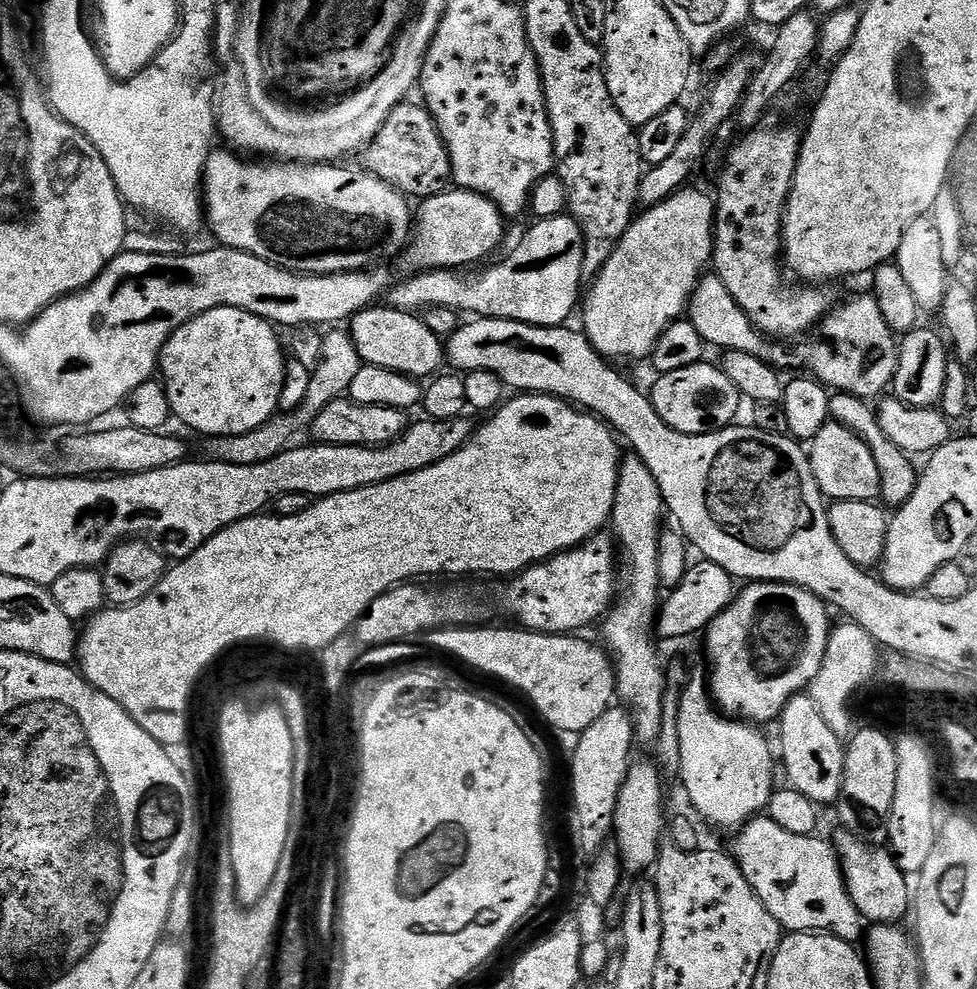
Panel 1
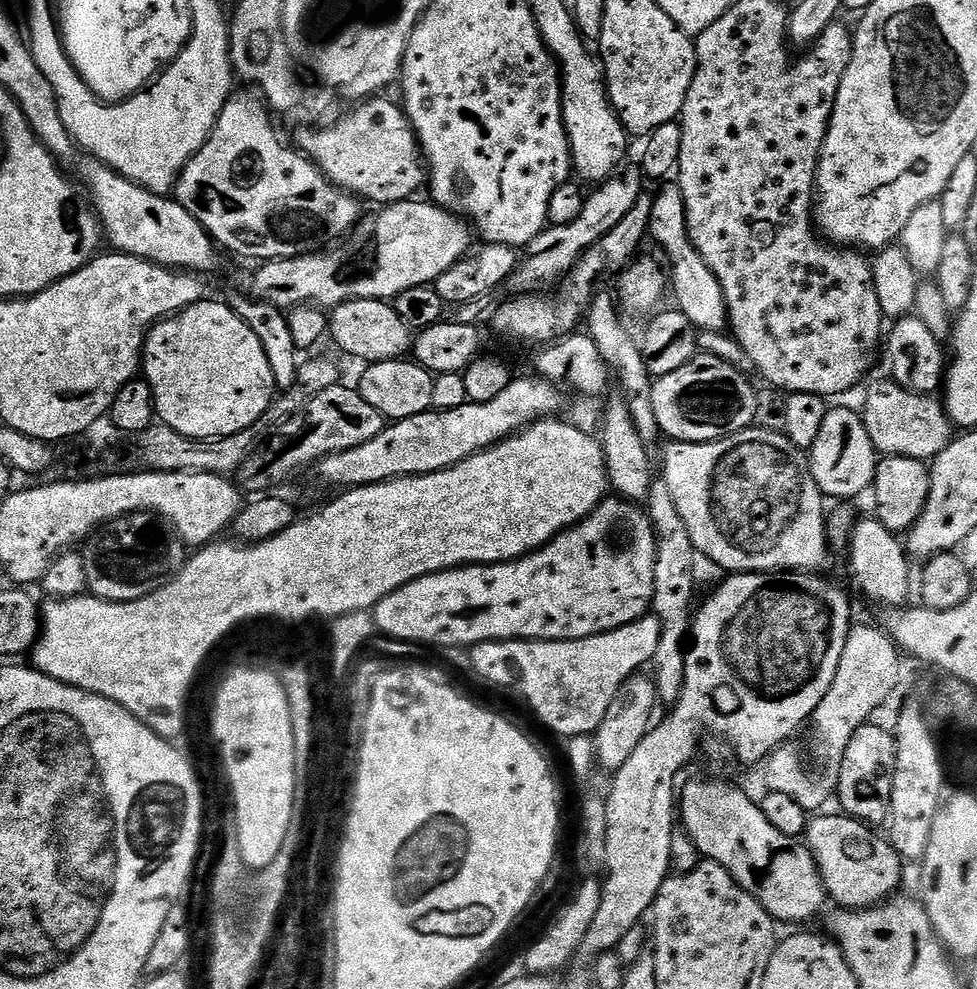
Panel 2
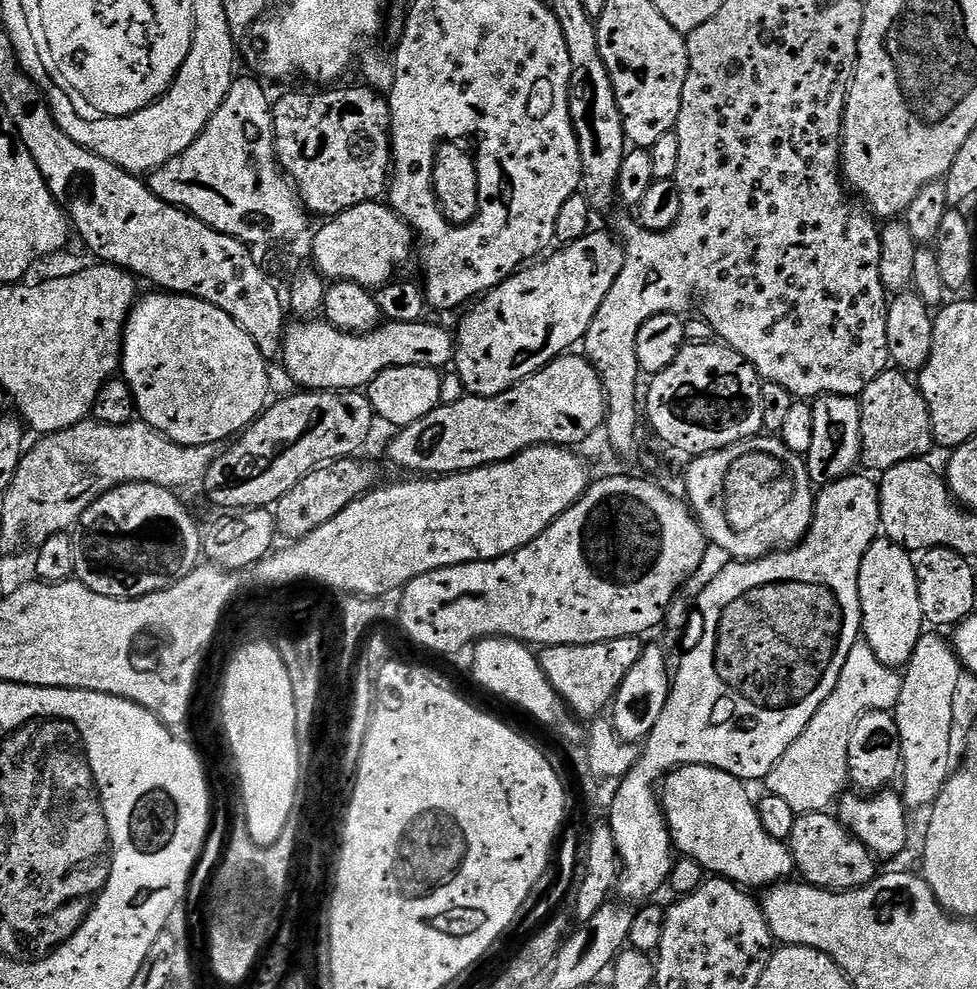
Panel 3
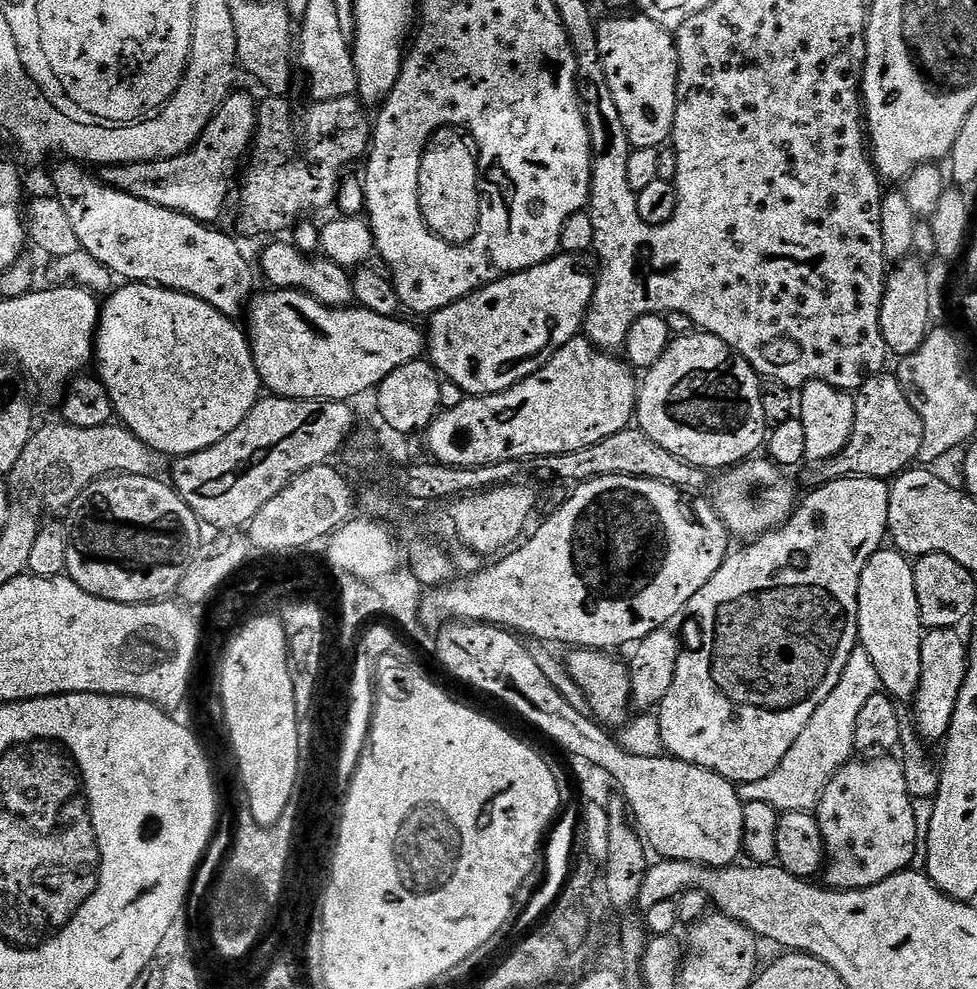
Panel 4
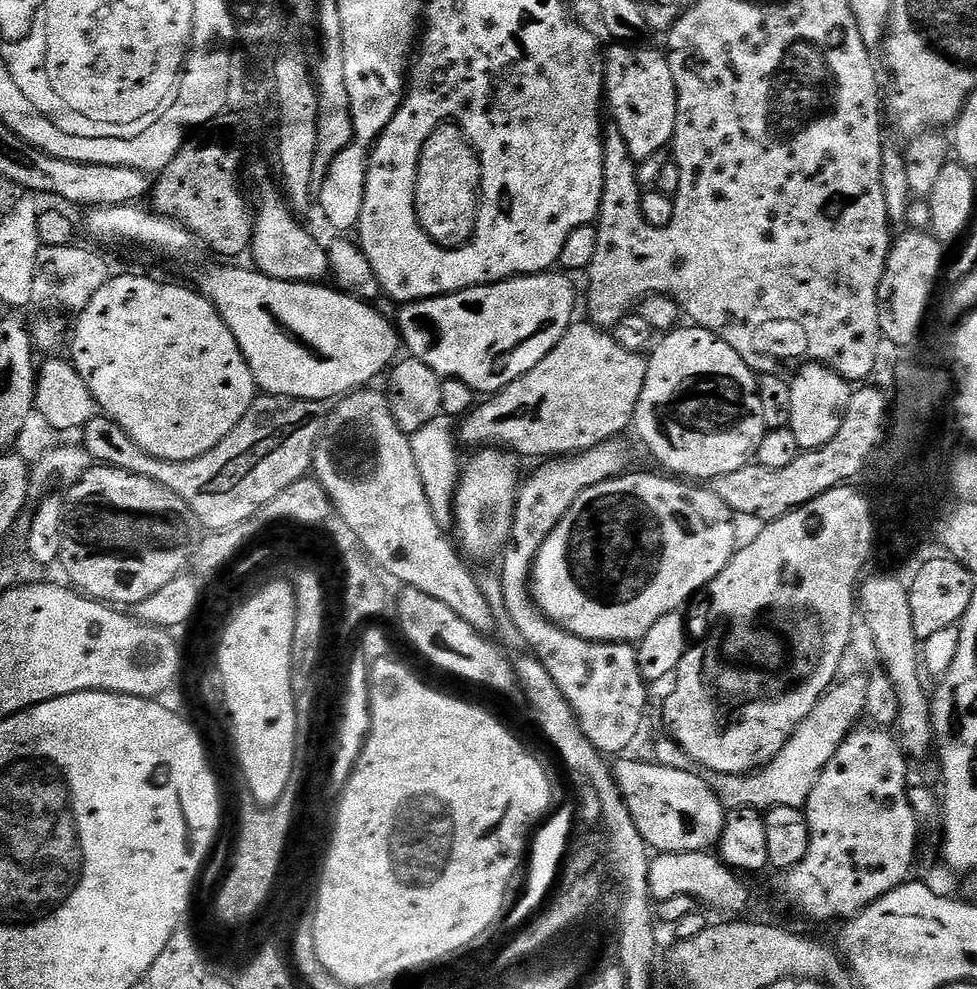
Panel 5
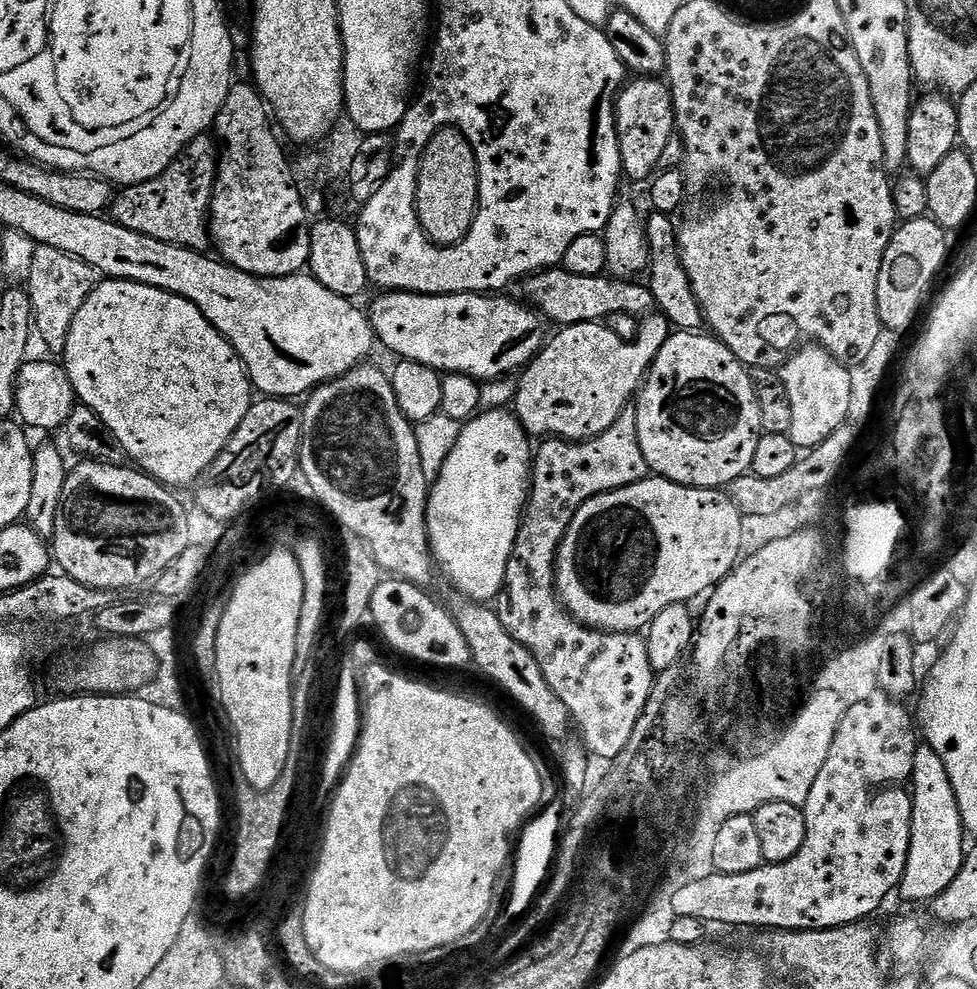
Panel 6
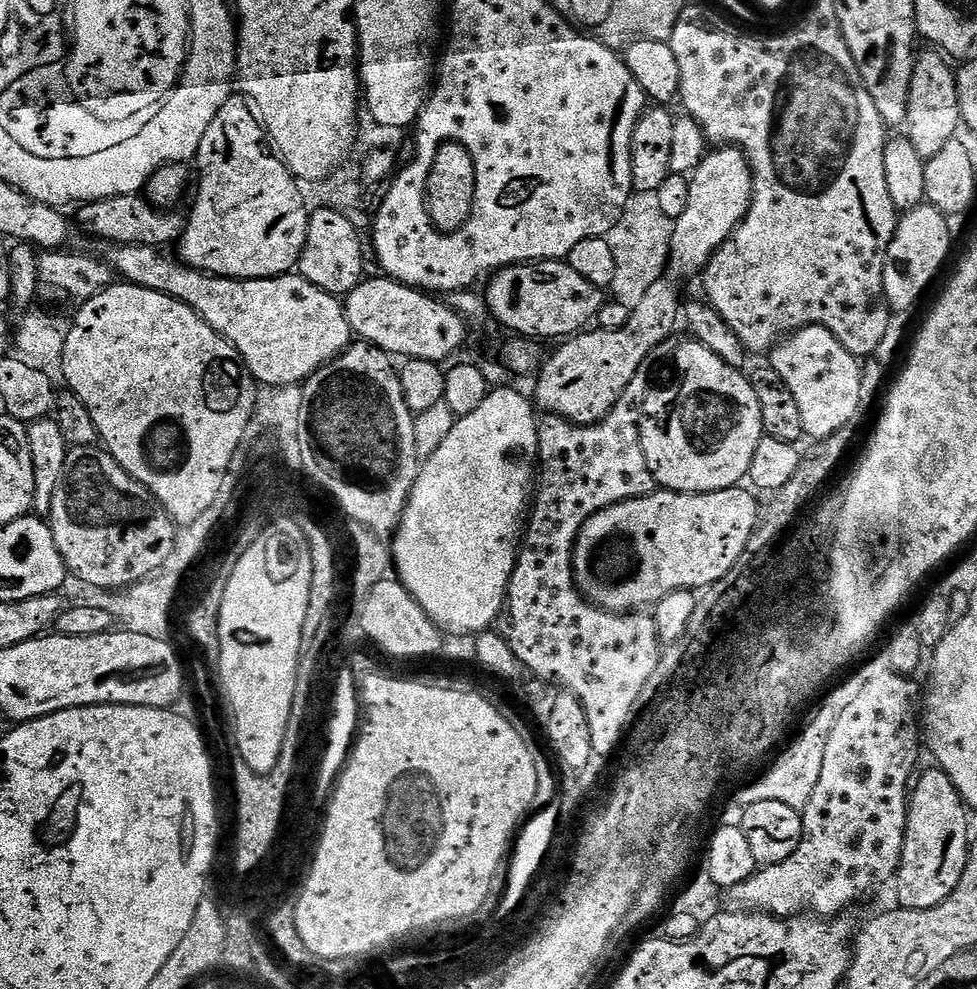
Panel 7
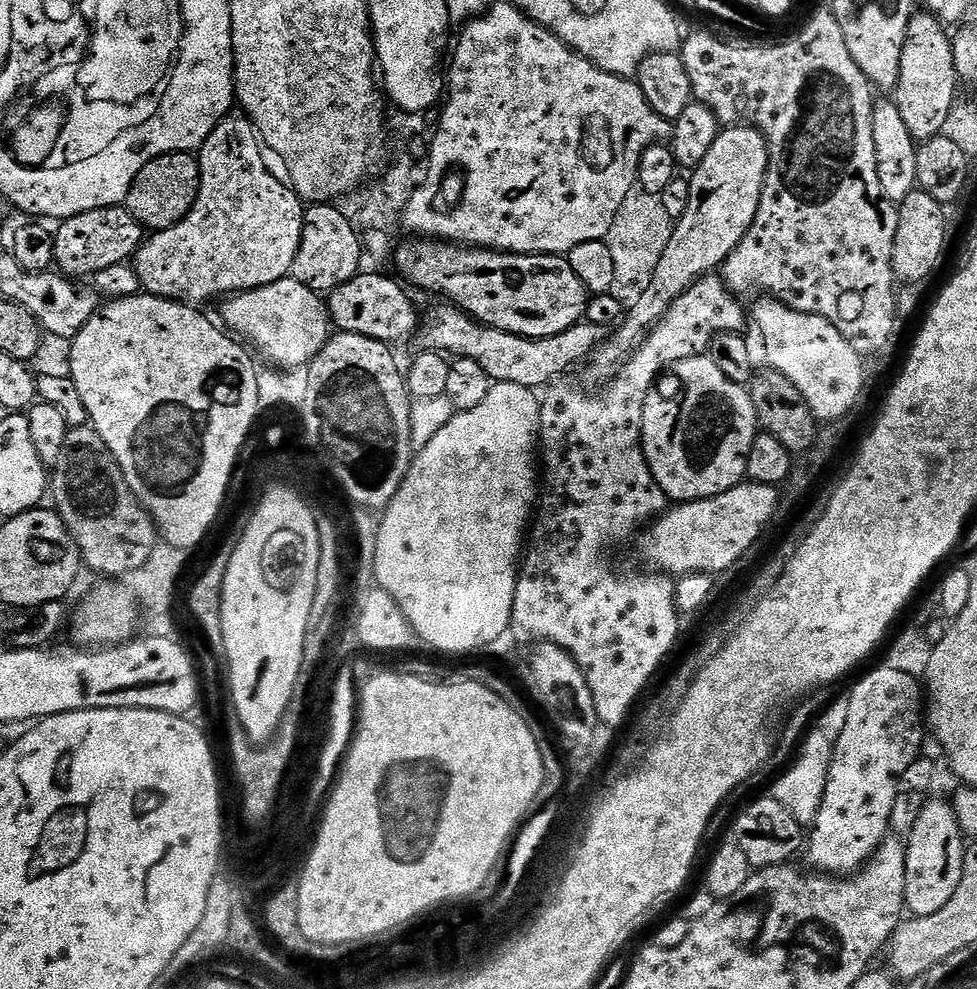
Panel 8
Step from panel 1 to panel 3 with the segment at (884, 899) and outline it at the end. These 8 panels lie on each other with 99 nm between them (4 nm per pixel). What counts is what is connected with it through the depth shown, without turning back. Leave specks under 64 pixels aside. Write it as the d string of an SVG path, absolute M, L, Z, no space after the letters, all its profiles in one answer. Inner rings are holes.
M831 811L797 815L794 830L790 830L786 843L792 851L792 862L798 876L800 872L799 879L816 888L826 888L829 892L849 892L851 888L866 886L878 875L877 857L865 844L853 840L851 832Z

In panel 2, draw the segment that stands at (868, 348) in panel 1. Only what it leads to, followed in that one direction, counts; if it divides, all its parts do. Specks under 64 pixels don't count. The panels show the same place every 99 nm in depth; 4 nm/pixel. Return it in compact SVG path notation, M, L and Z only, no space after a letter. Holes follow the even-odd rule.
M668 182L659 188L661 188L660 192L655 193L652 201L648 233L651 240L653 239L662 248L671 266L670 296L676 299L675 311L686 314L686 318L690 318L692 325L701 332L725 331L728 328L728 310L724 306L722 286L718 286L718 278L714 278L714 270L710 270L710 266L703 263L689 238L685 199L682 198L680 185L676 182ZM679 260L684 260L688 264L678 266Z

